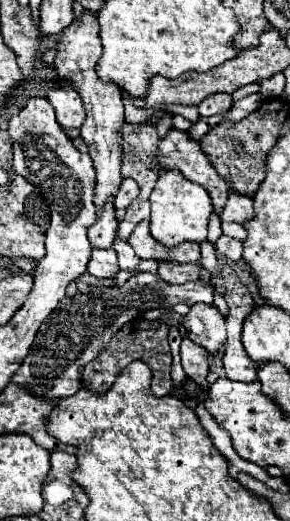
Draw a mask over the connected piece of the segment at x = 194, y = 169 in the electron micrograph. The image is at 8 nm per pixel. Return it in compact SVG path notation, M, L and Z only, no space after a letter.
M170 129L166 137L158 141L156 155L164 169L178 169L186 179L202 185L212 197L214 213L220 215L230 187L224 179L218 177L216 169L210 165L198 141L190 139L188 133Z

